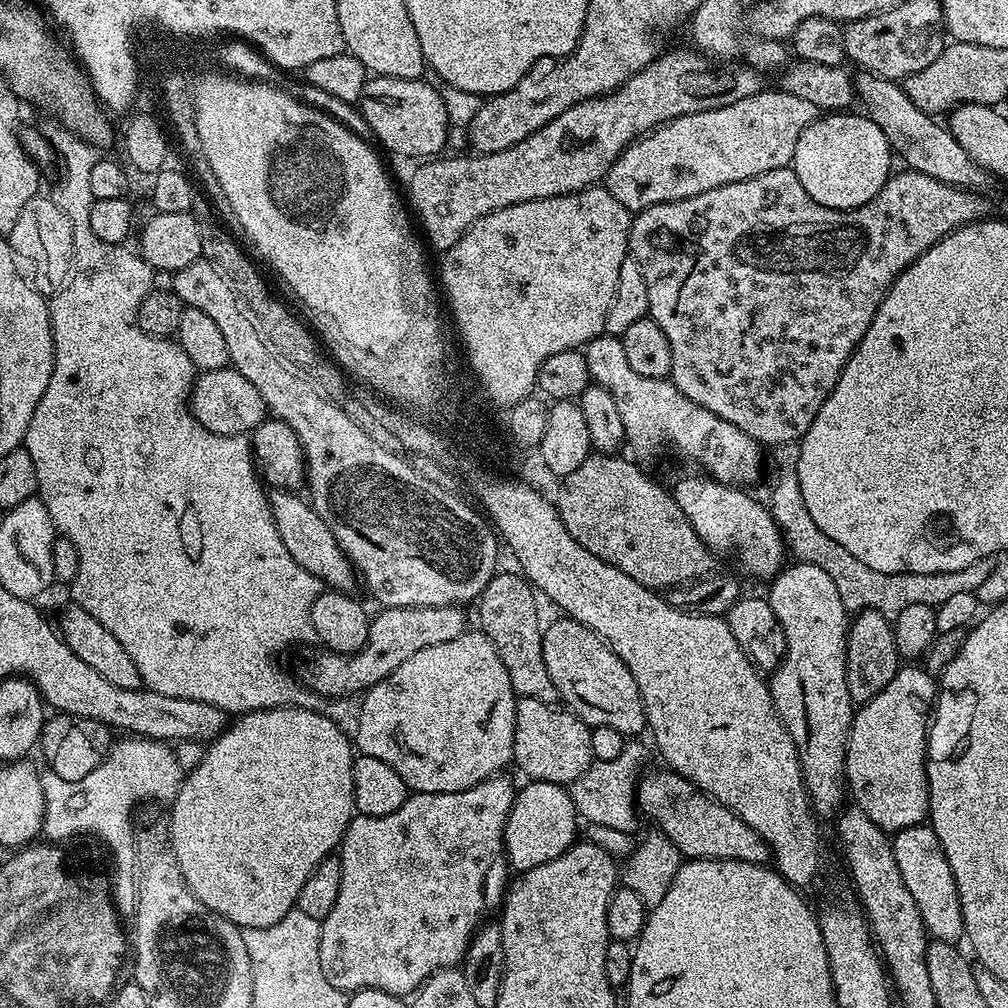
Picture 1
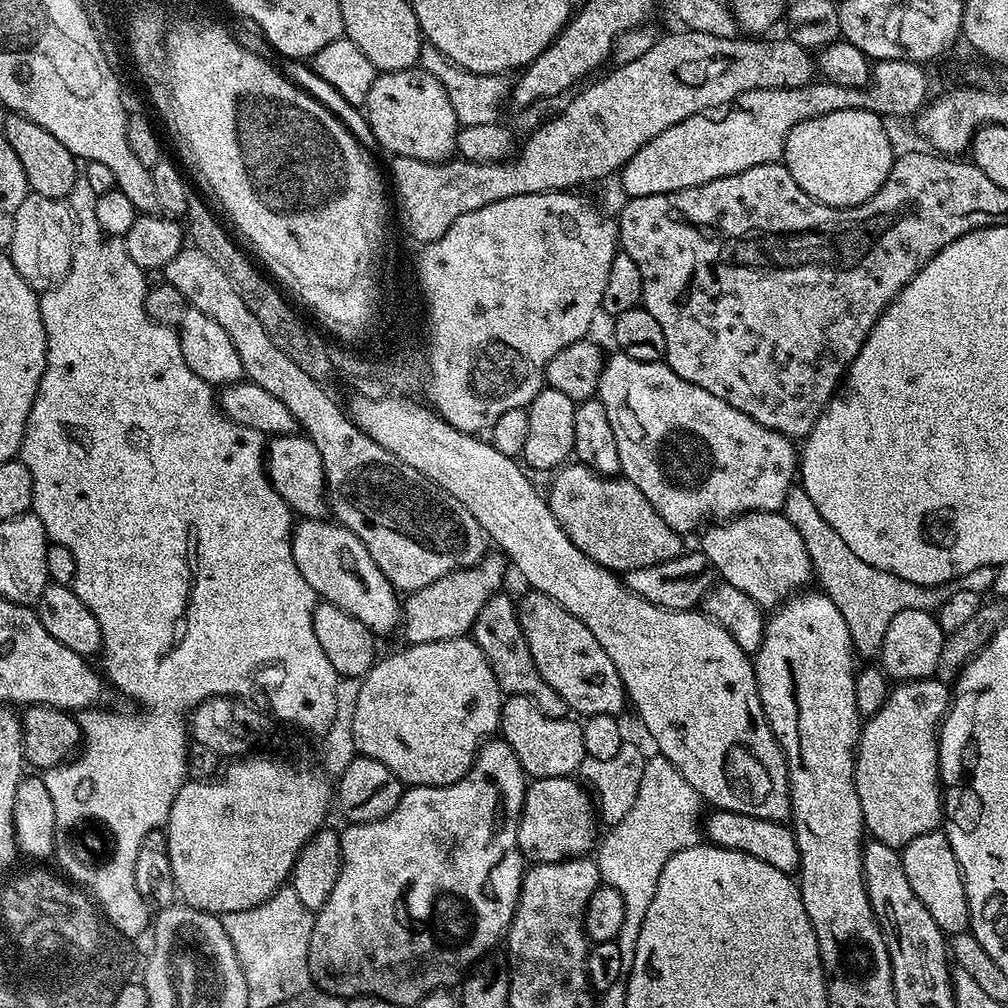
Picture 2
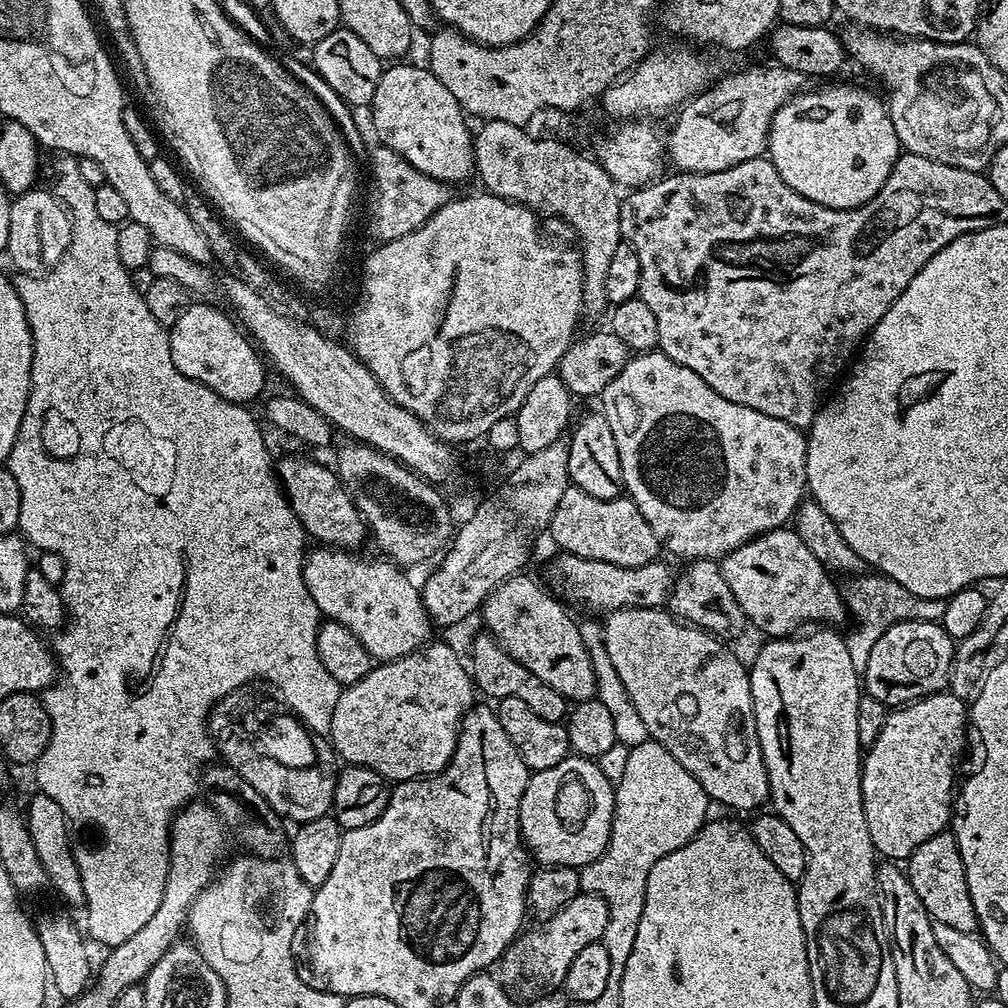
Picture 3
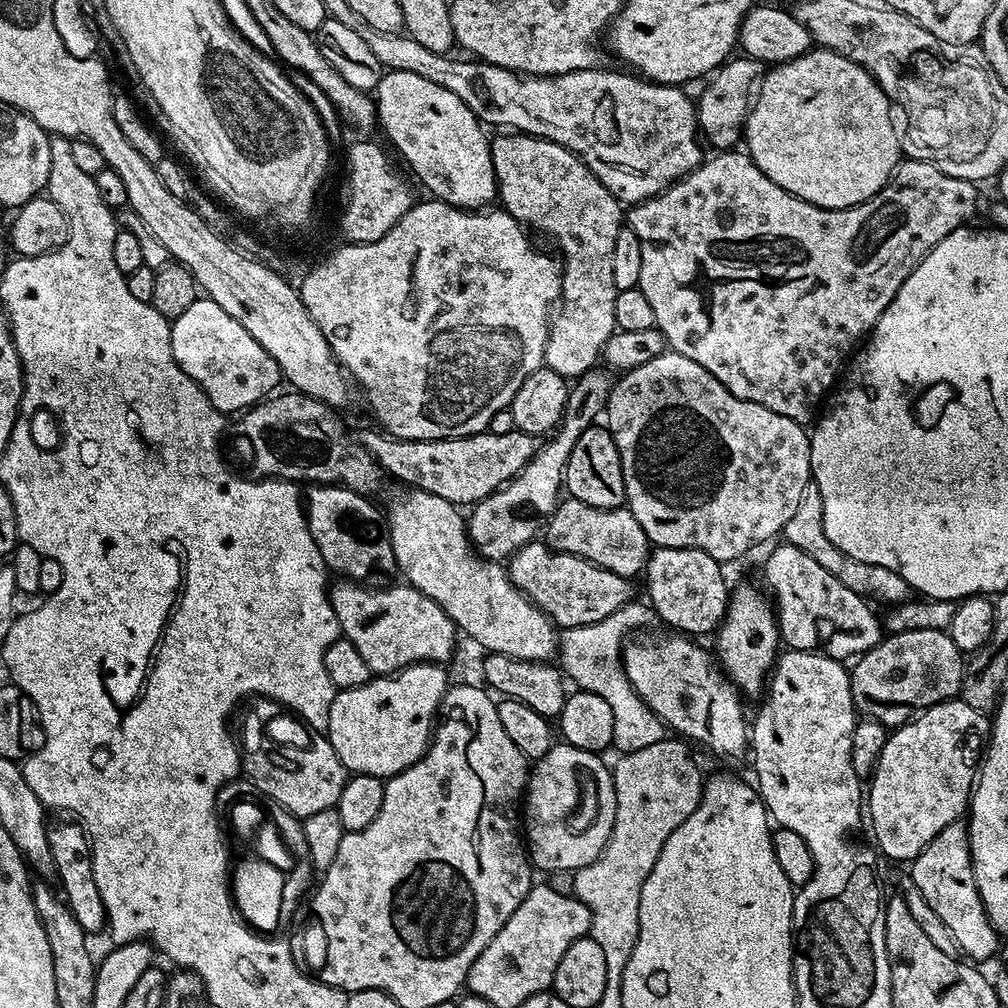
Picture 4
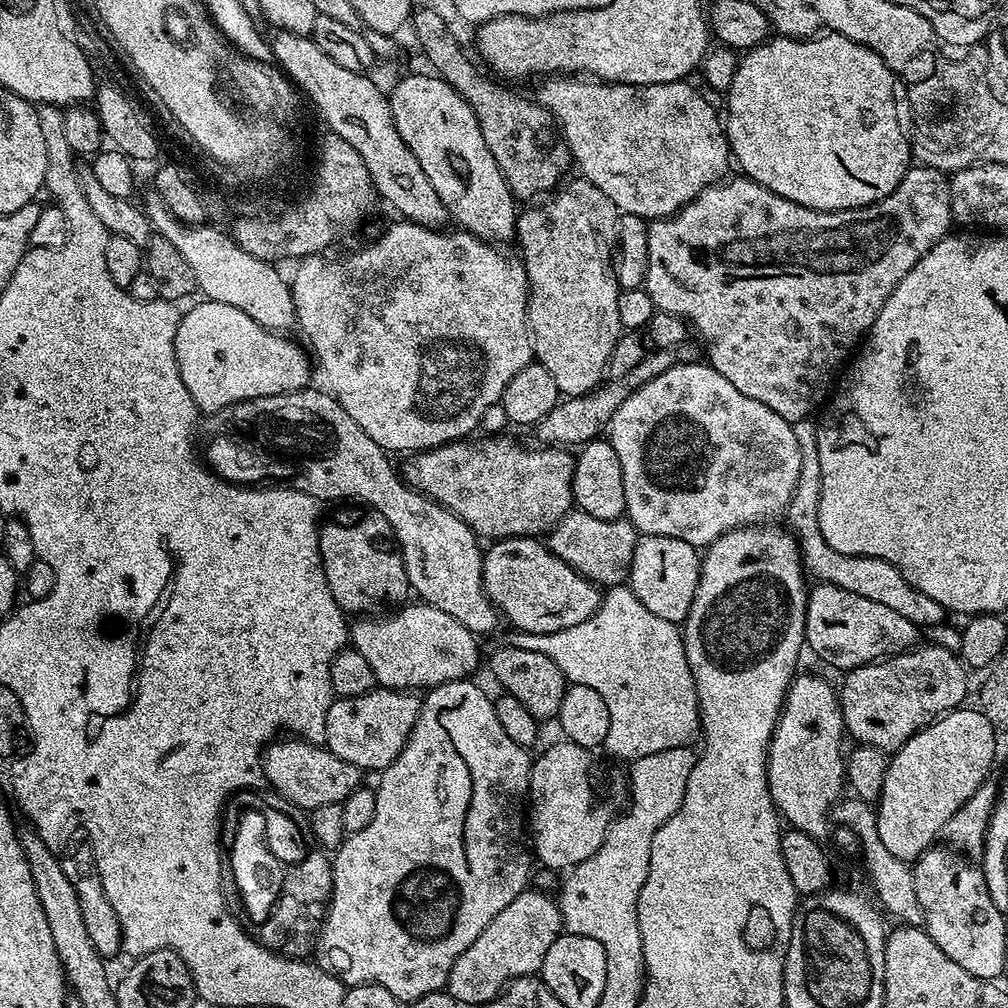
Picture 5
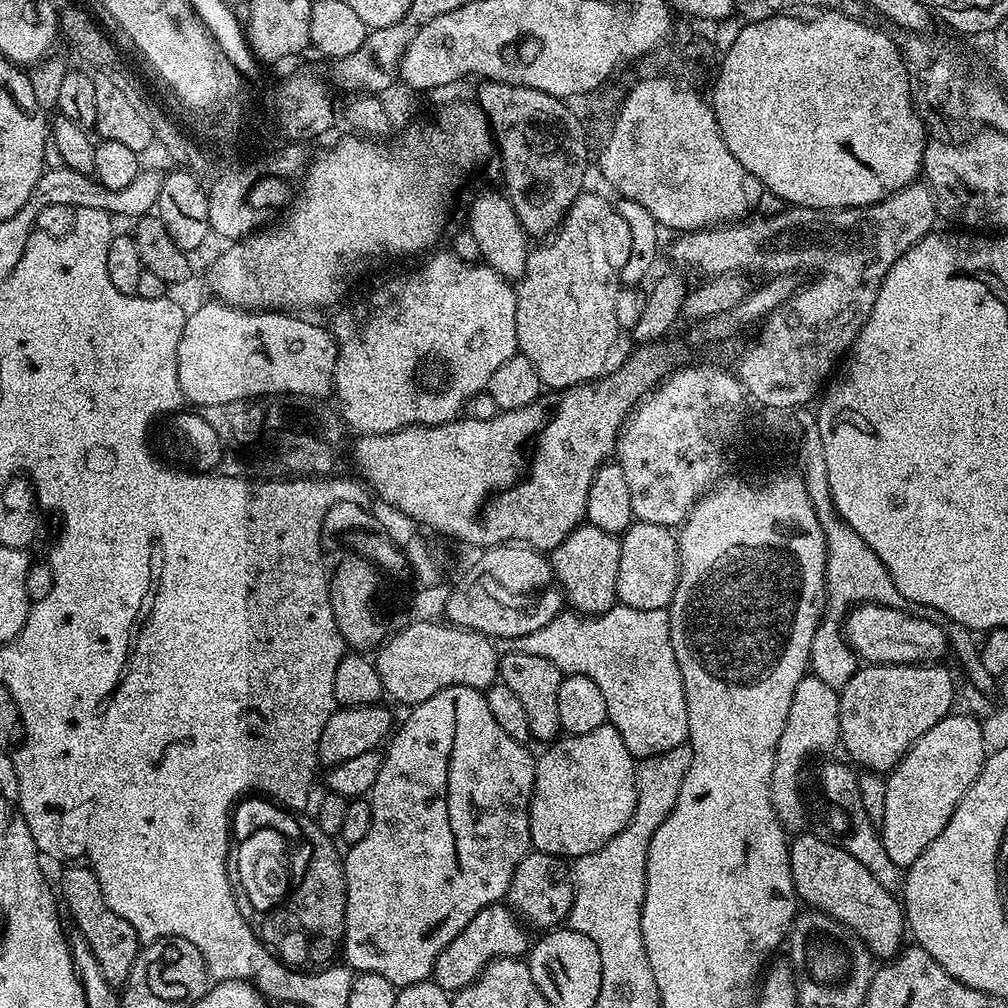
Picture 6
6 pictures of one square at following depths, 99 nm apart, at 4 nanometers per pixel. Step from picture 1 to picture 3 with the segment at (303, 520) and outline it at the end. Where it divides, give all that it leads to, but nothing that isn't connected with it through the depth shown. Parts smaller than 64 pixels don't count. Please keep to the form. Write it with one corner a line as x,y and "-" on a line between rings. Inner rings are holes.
316,546
304,557
304,581
306,590
310,590
310,598
314,598
314,606
318,606
321,617
338,622
366,646
373,661
383,662
397,660
406,654
423,649
429,643
428,635
434,631
434,625
428,619
428,611
424,608
424,598
419,587
408,581
407,571
401,570
395,563
387,559
363,560
351,551
343,548

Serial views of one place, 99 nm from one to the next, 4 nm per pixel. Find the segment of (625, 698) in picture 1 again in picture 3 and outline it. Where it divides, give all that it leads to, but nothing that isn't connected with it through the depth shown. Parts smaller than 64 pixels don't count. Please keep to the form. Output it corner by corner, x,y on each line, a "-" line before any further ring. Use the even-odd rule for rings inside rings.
524,575
511,576
505,584
500,584
488,595
482,608
482,617
488,623
487,631
500,647
505,648
518,662
522,662
530,674
542,678
546,686
554,686
554,690
558,690
558,694
562,694
565,700
579,702
593,699
596,696
596,675
590,654
582,642
578,620
567,612
569,609
559,599
556,601
542,585
535,584
530,577

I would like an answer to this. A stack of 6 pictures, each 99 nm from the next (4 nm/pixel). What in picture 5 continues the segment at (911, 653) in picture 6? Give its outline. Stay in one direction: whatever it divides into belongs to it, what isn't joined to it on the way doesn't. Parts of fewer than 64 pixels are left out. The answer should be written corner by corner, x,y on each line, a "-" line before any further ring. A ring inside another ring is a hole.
816,582
811,585
806,606
806,626
804,638
807,647
820,660
825,660
832,668
851,670
861,668
863,664
875,664
877,660
889,656
897,656
900,652
911,652
917,647
918,639
922,636
921,629
910,618
902,618
902,614
890,610
882,602
870,602
870,598
862,598
862,594
850,594
850,590
842,590
833,584

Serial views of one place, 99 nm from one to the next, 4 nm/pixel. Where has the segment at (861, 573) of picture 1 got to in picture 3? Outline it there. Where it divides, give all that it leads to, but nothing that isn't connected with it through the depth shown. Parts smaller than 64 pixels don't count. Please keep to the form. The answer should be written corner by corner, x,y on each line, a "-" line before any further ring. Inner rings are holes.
865,574
847,577
843,582
845,584
839,585
840,596
844,600
847,615
856,623
852,633
847,633
846,650
850,650
850,663
854,670
861,674
866,670
866,662
870,658
870,650
874,650
874,642
878,642
878,638
882,638
882,634
890,630
890,626
911,620
940,622
946,614
946,599
918,598
918,594
910,594
906,586
894,582
889,576

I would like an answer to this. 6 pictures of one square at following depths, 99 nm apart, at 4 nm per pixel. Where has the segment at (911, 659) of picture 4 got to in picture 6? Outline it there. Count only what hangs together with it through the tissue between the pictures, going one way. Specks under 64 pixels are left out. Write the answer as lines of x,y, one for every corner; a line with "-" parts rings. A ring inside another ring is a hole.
937,662
934,664
868,664
867,666
857,667
856,673
850,678
850,682
846,682
846,686
839,689
840,744
842,748
848,751
849,757
847,756
847,759
853,765
870,772
891,773
892,769
900,763
900,759
912,749
914,742
918,742
918,738
922,738
922,734
926,734
926,730
930,730
930,726
934,726
943,716
949,715
953,711
952,703
956,700
956,684
952,681
951,674
943,668
944,666
943,663

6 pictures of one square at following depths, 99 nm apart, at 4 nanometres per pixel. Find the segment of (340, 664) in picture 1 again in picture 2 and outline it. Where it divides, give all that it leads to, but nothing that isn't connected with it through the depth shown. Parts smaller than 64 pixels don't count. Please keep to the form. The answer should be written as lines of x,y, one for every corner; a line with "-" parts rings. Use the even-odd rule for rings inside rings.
485,555
475,568
459,568
456,572
438,578
438,582
430,582
430,586
426,586
422,590
407,593
402,604
402,632
404,628
405,641
408,644
421,644
422,642
438,642
468,636
472,631
472,623
478,618
478,610
482,610
482,606
486,606
490,597
497,595
503,589
500,587
504,584
506,560
503,555
495,555

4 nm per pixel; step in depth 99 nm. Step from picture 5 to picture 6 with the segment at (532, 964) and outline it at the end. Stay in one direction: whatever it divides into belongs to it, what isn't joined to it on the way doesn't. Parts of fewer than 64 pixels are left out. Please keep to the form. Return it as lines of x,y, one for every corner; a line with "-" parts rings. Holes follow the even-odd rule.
507,903
491,904
478,910
470,926
466,926
466,930
462,930
462,934
458,934
458,938
454,938
450,946
440,951
432,967
431,979
450,994
461,992
463,988
473,984
491,960
501,960
503,956
523,957
530,948
527,931
529,929
521,923

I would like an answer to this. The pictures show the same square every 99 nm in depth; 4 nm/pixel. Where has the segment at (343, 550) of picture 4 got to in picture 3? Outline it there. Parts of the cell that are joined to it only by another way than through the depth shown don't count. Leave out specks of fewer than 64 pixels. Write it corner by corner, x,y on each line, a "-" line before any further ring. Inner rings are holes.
304,456
279,457
274,471
288,497
294,514
300,519
301,526
309,537
316,539
315,543
329,548
356,550
360,543
369,539
368,526
356,508
339,476
331,467
319,464
316,460
307,460

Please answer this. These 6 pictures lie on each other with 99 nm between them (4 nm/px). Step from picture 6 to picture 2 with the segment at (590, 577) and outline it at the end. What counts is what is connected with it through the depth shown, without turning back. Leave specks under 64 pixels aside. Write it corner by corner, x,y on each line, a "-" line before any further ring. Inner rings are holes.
579,462
565,463
552,478
552,489
546,492
546,499
554,518
558,518
570,542
574,542
574,546
578,546
582,554
586,554
603,568
611,568
613,572
623,574
642,566
661,564
685,551
686,545
680,541
683,540
681,533
675,532
673,528
666,526
666,522
662,522
662,518
658,518
658,510
654,510
654,506
646,502
646,494
642,494
642,490
638,490
638,486
634,486
629,480
599,476
592,468

